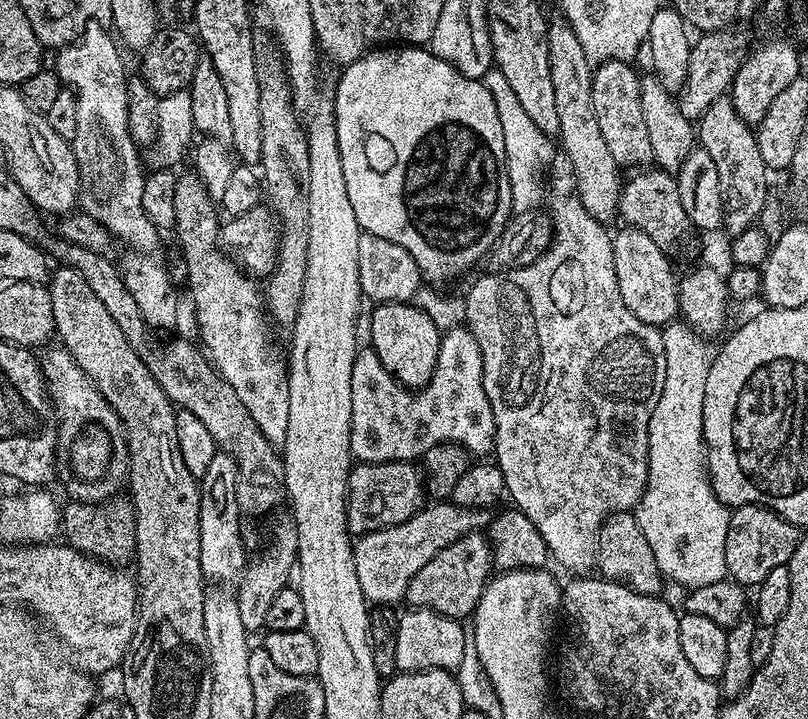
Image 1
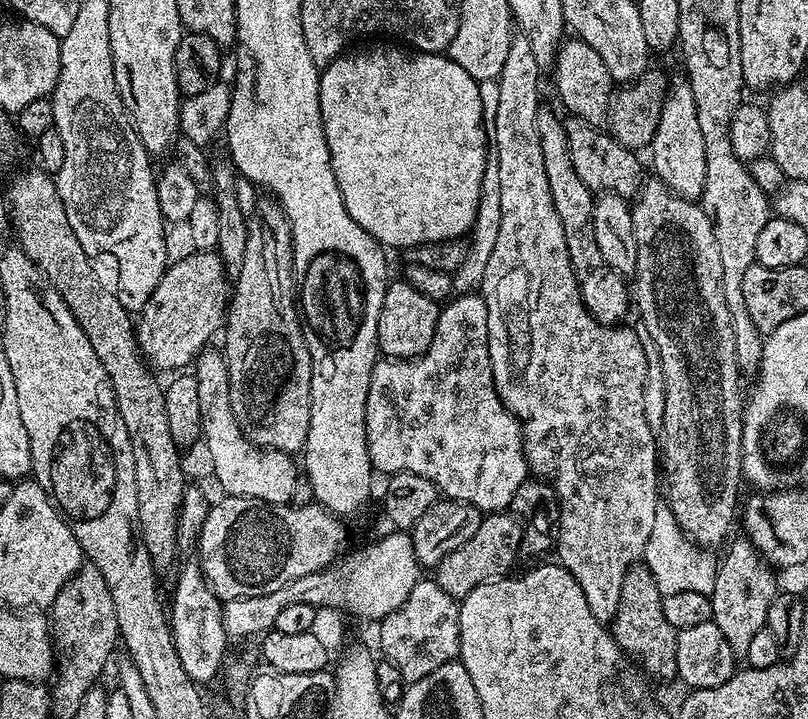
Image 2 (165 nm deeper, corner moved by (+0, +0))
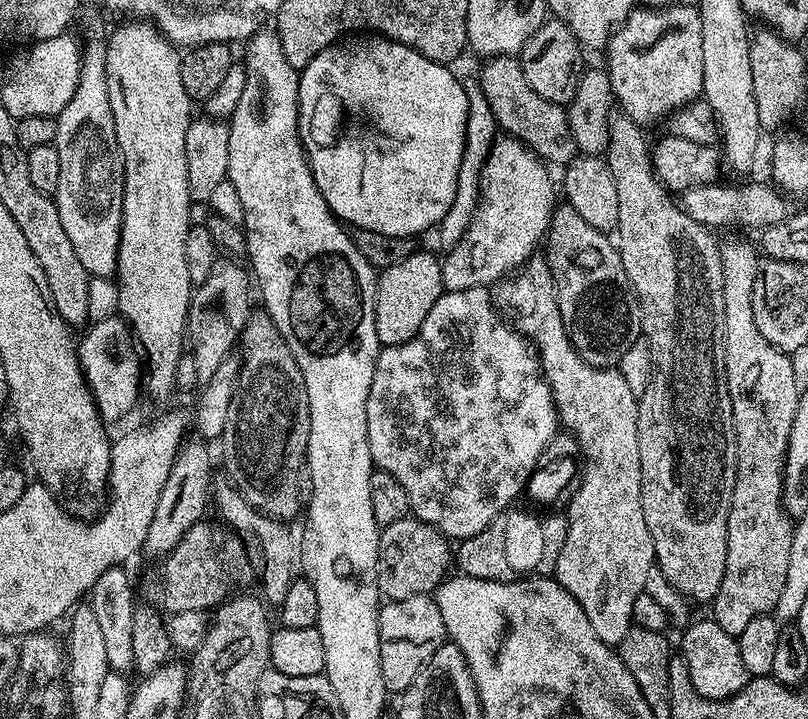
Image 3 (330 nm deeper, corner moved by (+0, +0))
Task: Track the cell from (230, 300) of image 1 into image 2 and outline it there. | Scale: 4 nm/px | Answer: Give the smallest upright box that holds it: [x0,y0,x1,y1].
[194,350,298,506]

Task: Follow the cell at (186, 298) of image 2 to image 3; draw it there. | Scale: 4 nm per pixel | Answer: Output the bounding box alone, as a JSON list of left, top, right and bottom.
[78,314,142,422]

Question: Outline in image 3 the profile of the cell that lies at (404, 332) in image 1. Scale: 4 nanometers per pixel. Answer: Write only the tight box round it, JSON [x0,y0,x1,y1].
[374,250,446,348]

